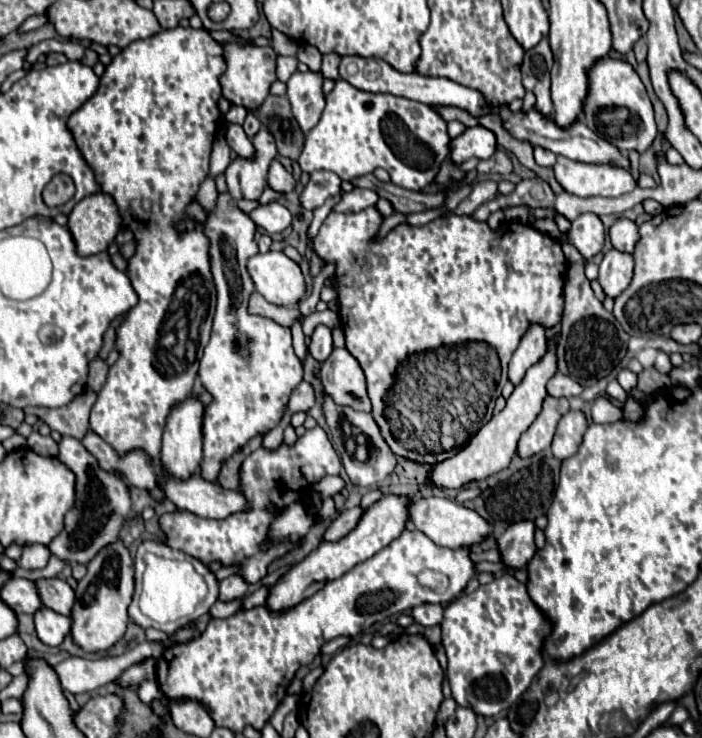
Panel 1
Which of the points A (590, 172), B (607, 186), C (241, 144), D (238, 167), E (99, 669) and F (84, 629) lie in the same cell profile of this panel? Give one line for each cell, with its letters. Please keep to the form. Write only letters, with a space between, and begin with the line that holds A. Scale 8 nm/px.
A B
C
D
E
F

